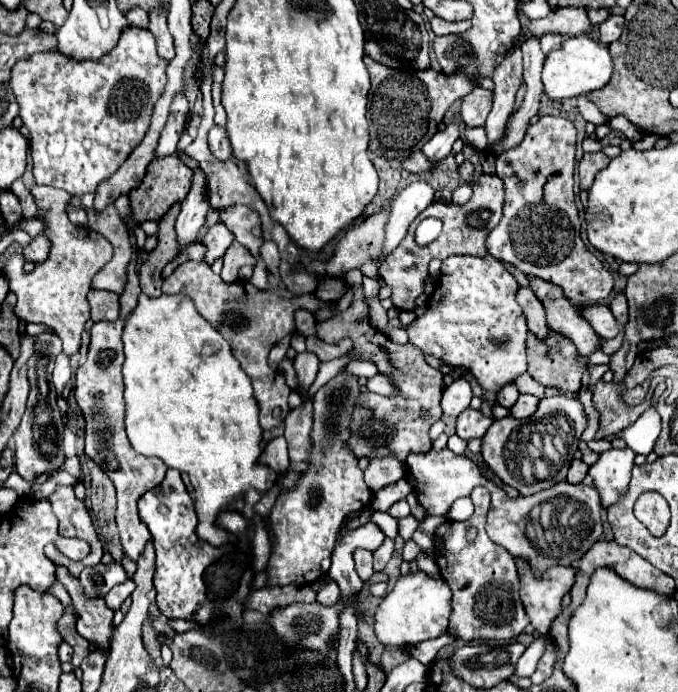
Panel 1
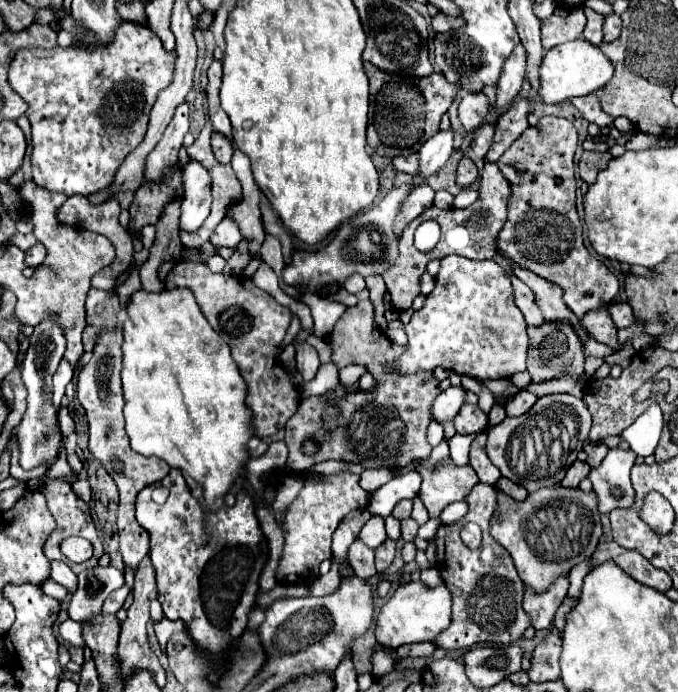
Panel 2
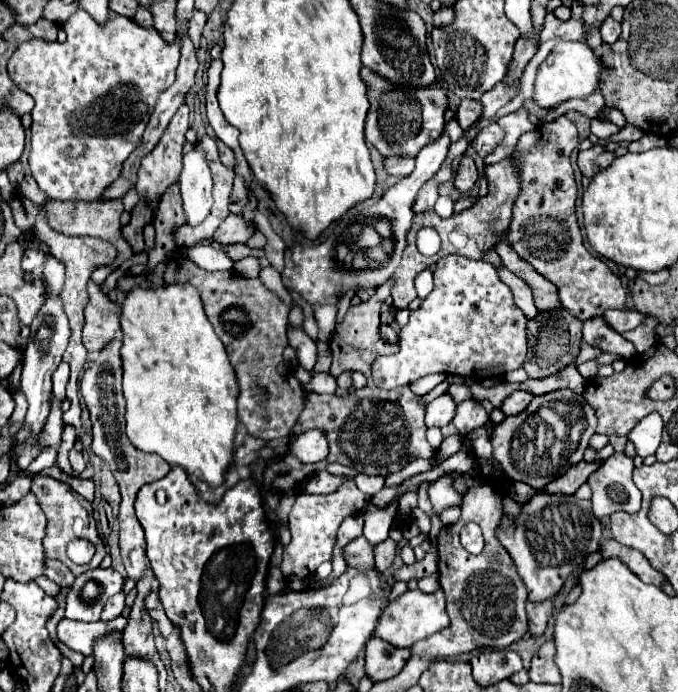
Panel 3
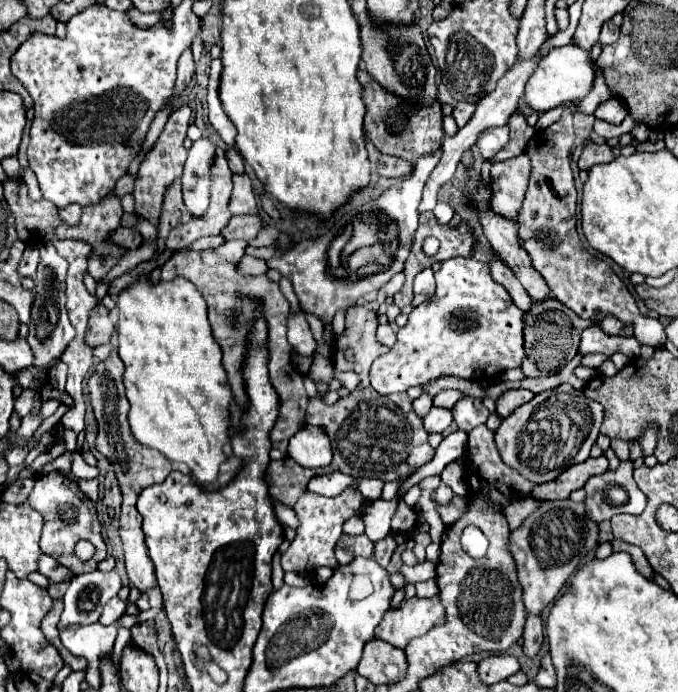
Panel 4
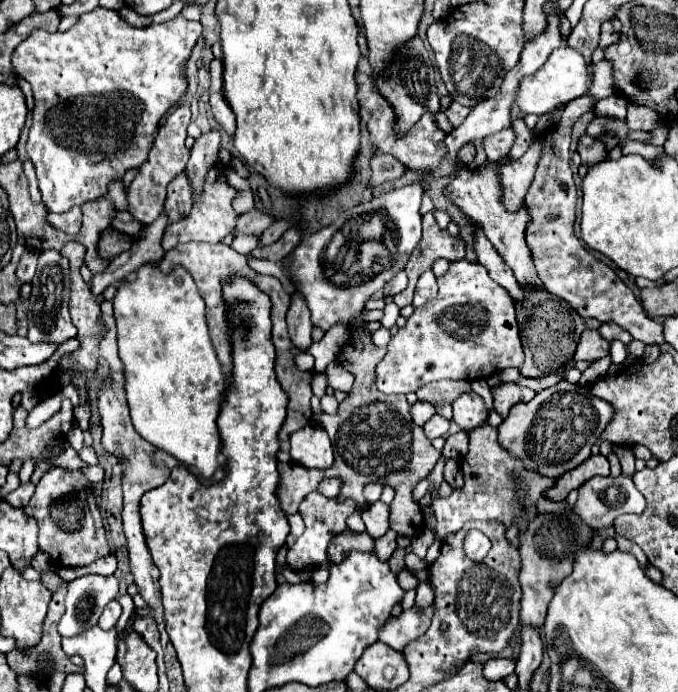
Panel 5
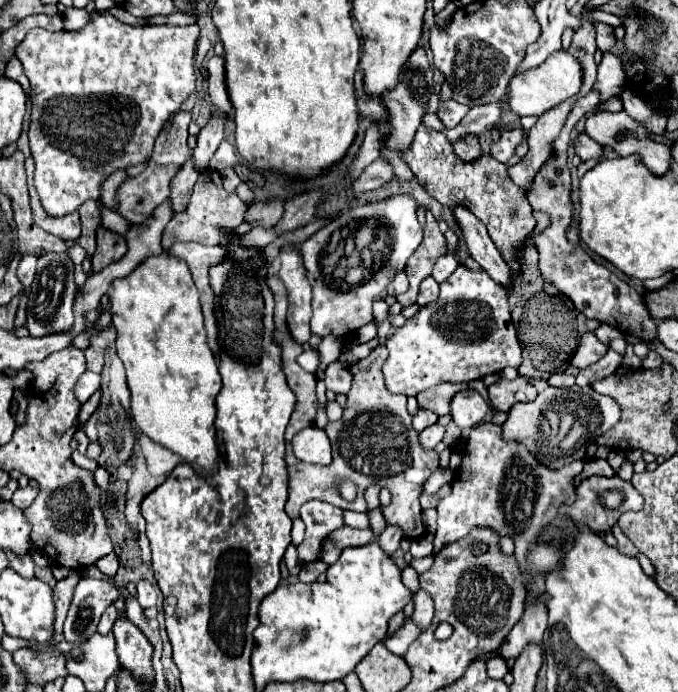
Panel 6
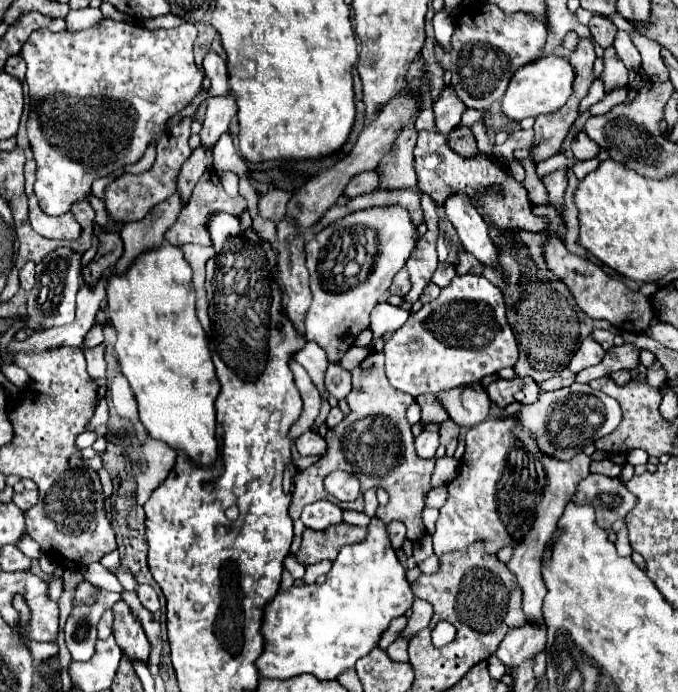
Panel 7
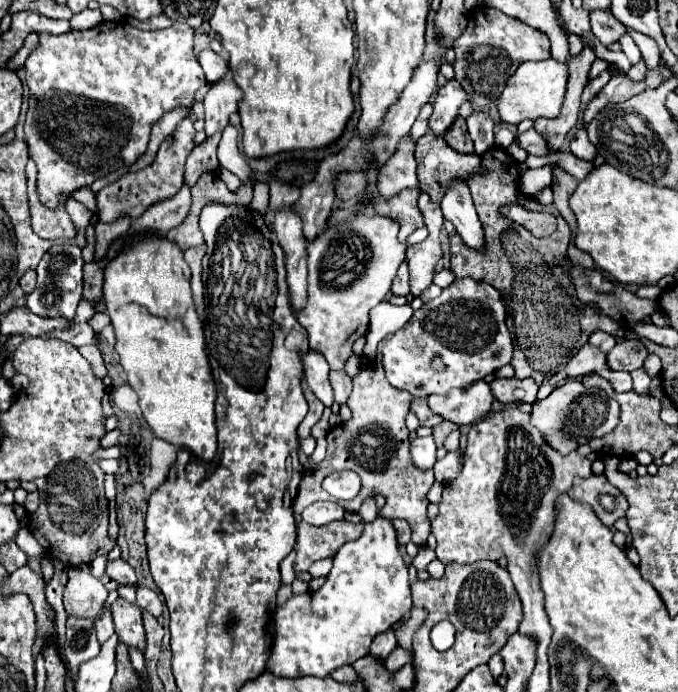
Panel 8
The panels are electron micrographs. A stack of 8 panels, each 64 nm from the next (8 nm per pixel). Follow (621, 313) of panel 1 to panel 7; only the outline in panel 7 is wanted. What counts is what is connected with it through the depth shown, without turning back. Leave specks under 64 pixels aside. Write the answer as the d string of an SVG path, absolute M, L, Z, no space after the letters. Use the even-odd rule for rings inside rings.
M596 330L592 332L592 338L604 348L604 350L610 350L614 346L614 334L608 332L608 330Z

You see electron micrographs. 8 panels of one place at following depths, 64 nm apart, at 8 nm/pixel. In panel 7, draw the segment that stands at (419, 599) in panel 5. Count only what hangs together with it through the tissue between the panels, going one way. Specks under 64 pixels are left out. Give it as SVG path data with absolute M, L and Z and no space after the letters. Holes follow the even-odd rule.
M416 600L414 606L412 606L412 616L408 618L408 624L404 628L404 632L400 632L400 636L406 636L406 638L412 638L414 634L418 634L424 626L428 626L432 618L432 606L424 600Z

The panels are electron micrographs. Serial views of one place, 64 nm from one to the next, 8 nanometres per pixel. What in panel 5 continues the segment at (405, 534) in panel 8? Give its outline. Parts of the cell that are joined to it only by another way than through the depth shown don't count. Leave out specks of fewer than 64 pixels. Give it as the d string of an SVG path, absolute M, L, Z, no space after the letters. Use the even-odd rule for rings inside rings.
M388 530L382 538L376 540L374 550L380 556L380 560L388 560L392 556L392 552L396 550L396 538L398 538L398 534L394 530Z

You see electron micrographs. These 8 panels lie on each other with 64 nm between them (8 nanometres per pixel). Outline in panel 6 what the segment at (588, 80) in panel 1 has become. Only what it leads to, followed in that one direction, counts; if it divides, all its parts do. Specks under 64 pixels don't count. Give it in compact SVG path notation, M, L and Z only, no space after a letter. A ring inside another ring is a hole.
M560 50L560 52L554 52L552 56L548 56L548 60L544 64L516 74L510 80L510 92L508 92L506 104L518 116L540 116L546 110L550 110L550 108L562 104L564 100L572 98L574 94L578 94L580 86L582 86L580 64L568 52Z

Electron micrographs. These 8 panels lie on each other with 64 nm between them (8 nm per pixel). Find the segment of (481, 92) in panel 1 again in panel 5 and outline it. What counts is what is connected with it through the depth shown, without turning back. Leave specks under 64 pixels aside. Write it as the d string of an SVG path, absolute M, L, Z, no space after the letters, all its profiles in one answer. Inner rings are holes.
M452 102L446 110L444 110L444 114L446 114L446 118L450 120L450 124L456 128L456 124L462 124L464 122L464 118L468 116L468 112L470 112L470 108L468 106L462 106L462 104L458 104L458 102Z

